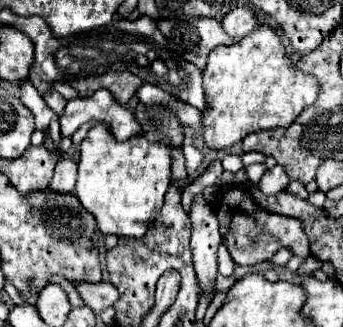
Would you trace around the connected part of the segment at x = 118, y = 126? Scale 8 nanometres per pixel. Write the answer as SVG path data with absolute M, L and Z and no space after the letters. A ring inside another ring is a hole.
M97 89L91 97L85 99L77 97L67 101L65 111L59 117L61 135L71 137L83 123L91 119L105 123L117 141L139 135L139 123L135 121L133 113L127 107L119 105L107 89Z

